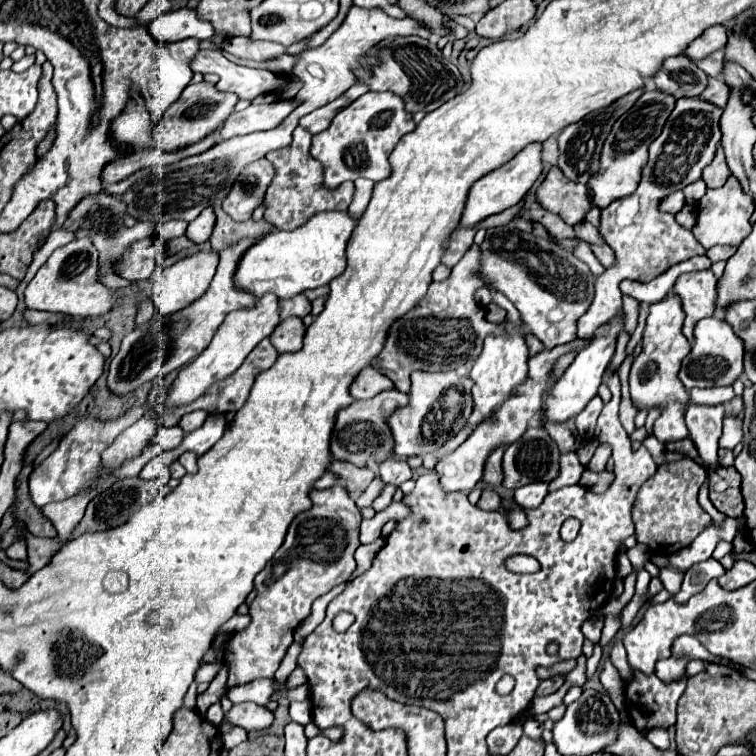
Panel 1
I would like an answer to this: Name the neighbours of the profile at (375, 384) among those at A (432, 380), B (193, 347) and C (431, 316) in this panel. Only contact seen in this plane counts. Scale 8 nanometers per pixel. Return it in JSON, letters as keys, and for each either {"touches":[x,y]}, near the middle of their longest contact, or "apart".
{"A":"apart","B":"apart","C":{"touches":[391,380]}}

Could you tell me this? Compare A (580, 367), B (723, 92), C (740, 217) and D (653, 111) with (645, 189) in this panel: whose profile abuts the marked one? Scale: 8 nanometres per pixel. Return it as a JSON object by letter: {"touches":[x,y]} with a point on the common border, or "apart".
{"A":{"touches":[604,323]},"B":{"touches":[710,102]},"C":{"touches":[697,240]},"D":{"touches":[645,163]}}

